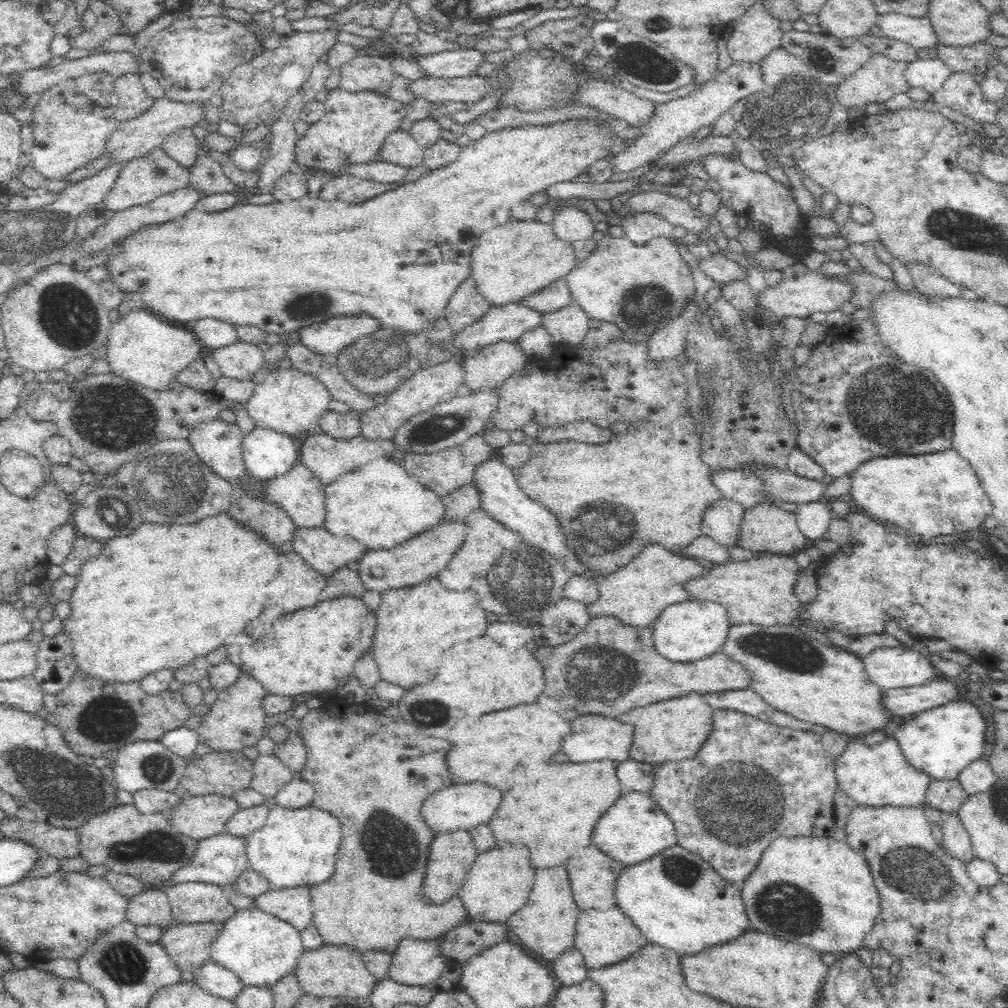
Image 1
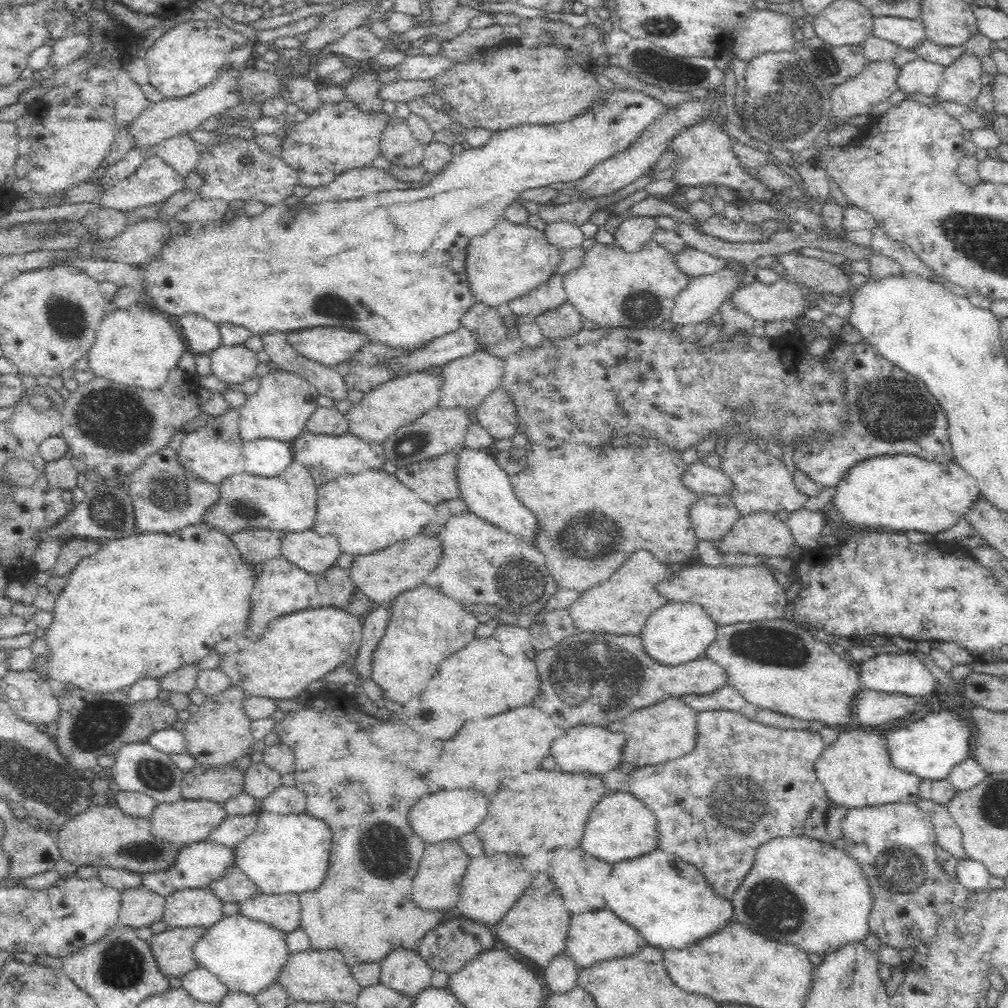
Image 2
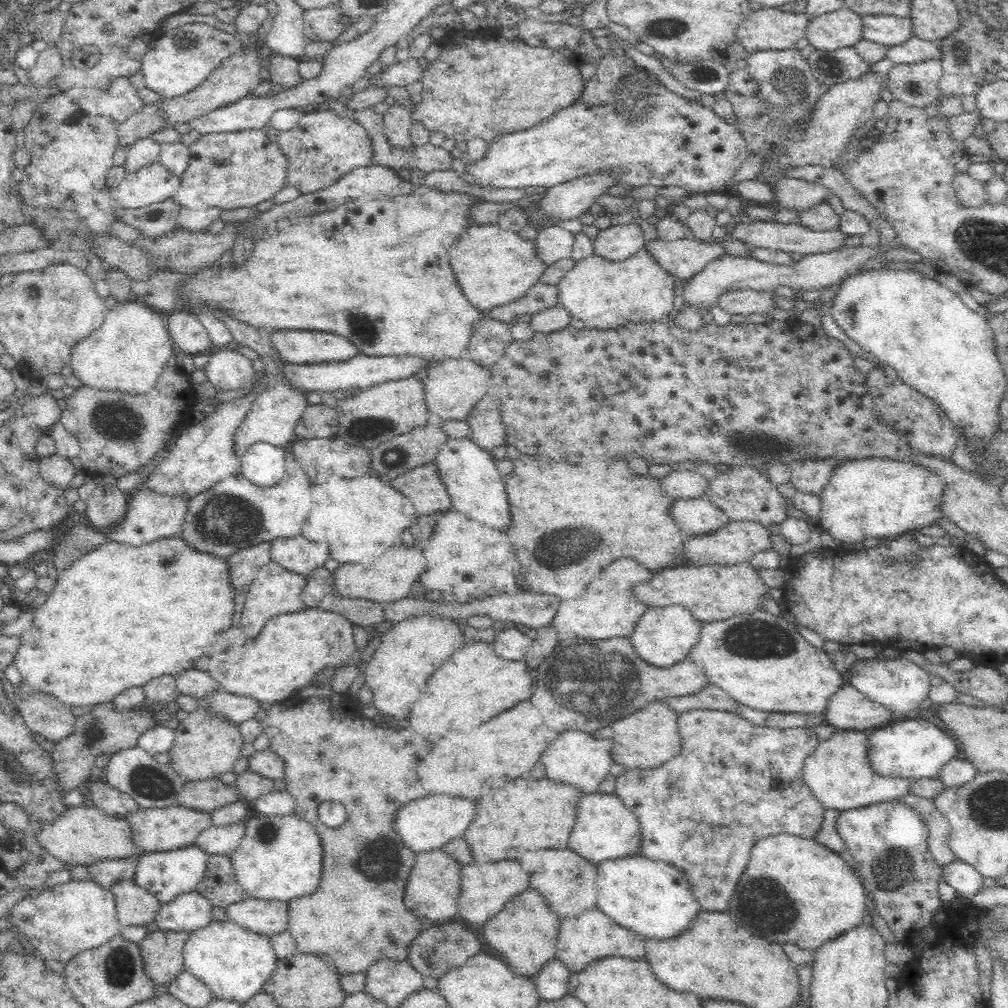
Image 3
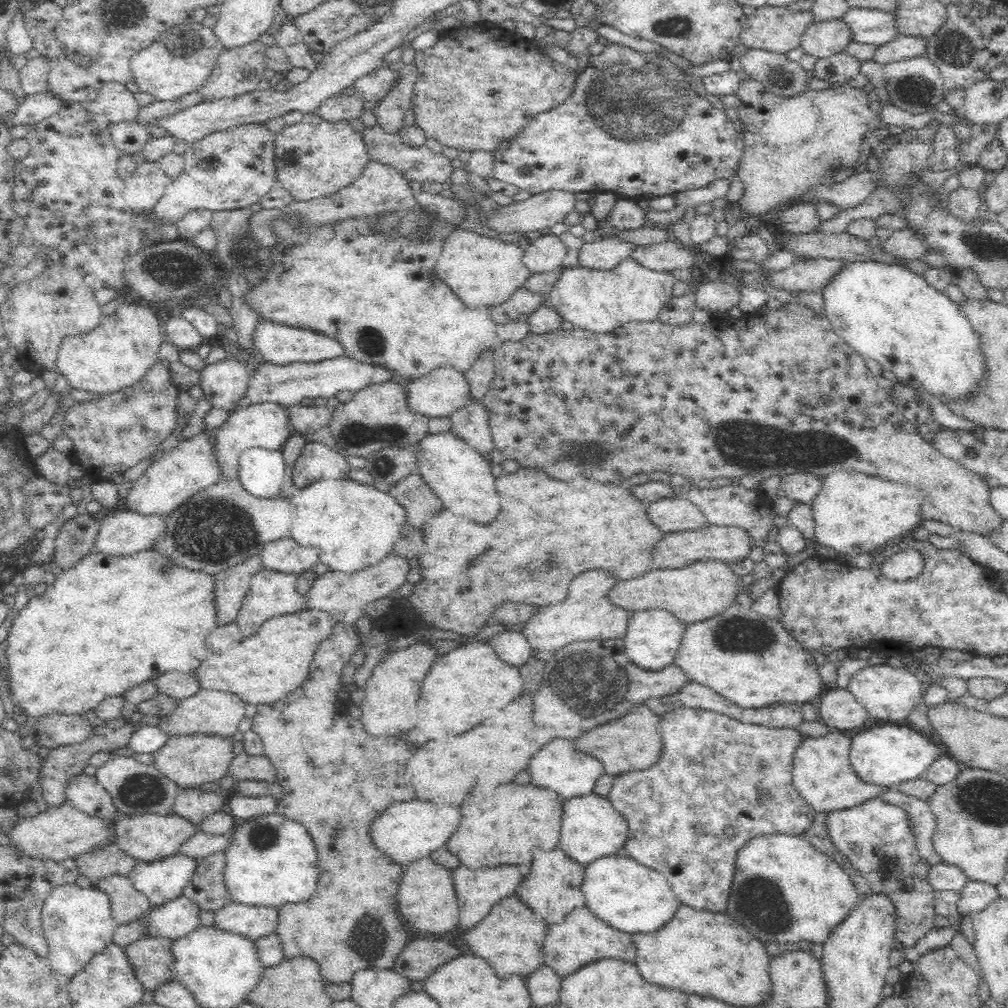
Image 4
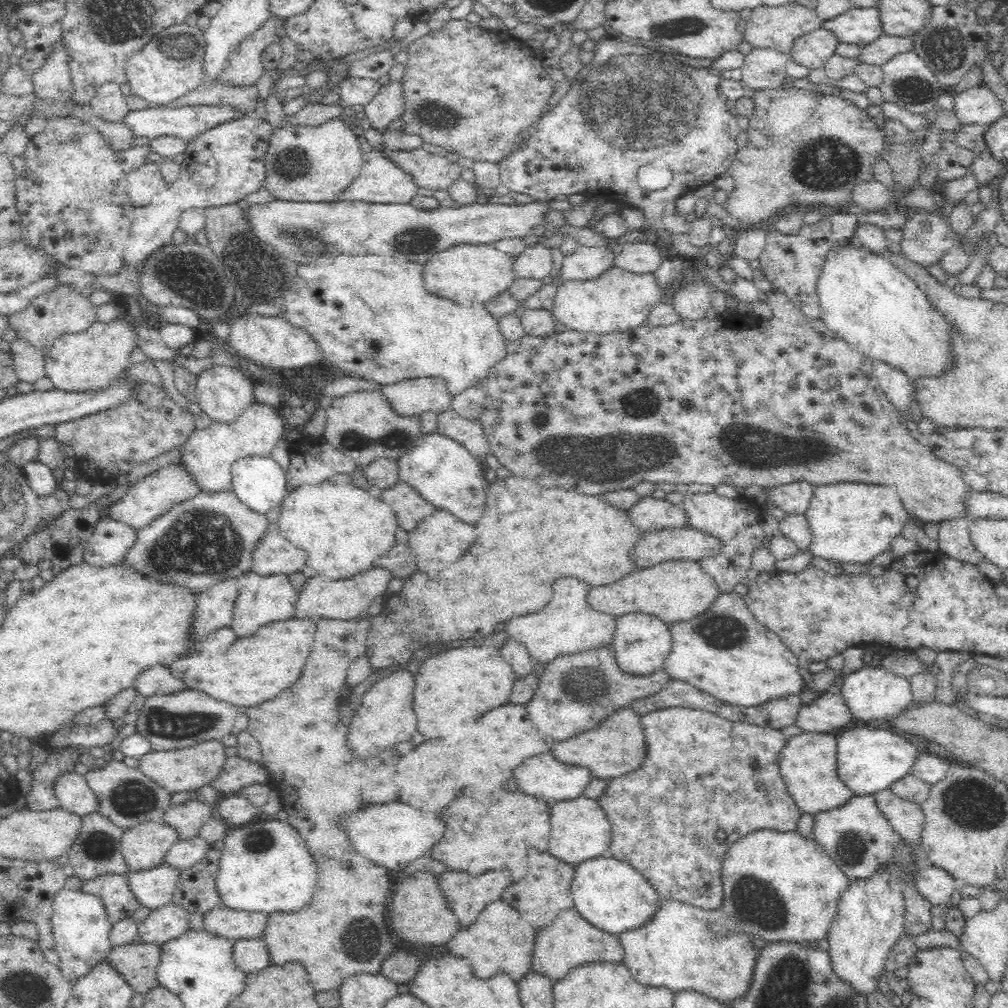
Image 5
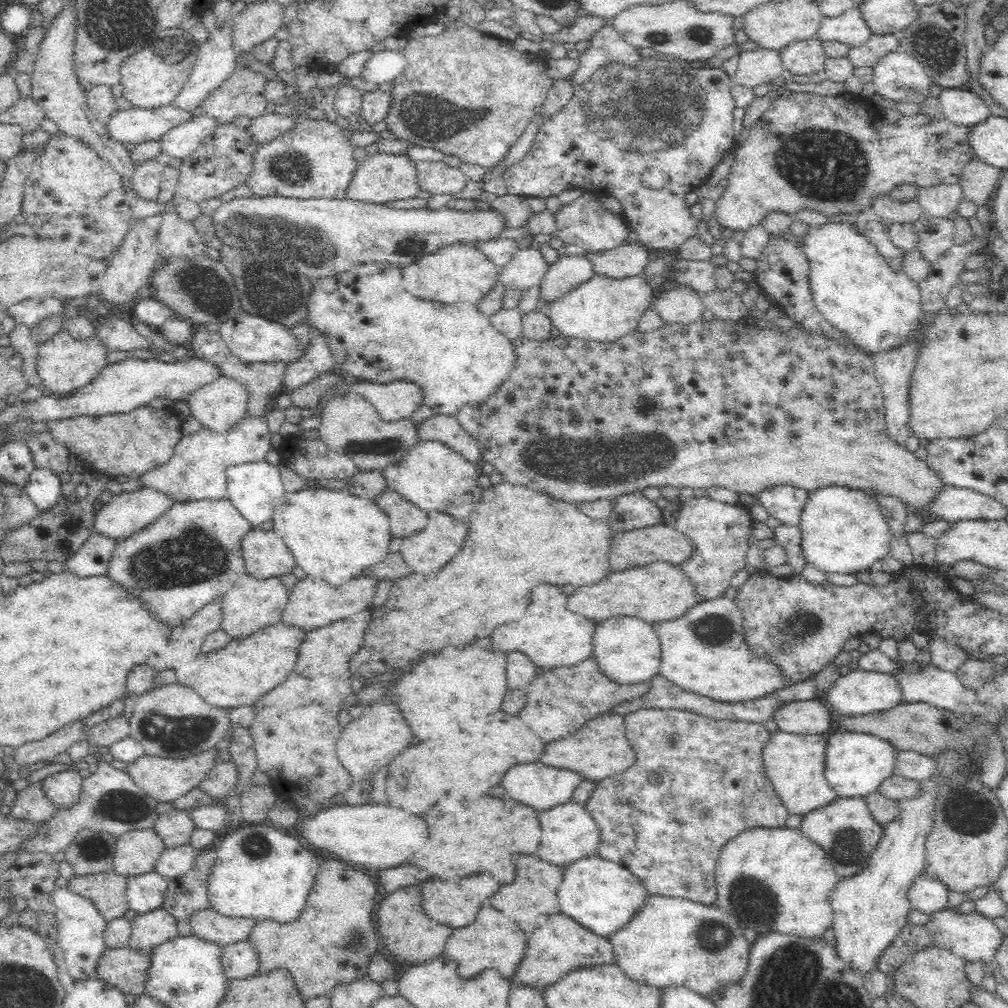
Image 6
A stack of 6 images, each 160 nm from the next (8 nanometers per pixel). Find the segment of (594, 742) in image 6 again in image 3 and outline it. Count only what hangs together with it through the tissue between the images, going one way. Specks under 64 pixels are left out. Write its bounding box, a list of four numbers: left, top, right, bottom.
[594,699,682,769]

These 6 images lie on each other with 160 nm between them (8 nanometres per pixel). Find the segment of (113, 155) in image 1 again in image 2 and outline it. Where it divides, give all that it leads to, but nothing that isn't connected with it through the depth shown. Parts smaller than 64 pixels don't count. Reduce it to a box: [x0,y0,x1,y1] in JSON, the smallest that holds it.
[127,69,242,150]

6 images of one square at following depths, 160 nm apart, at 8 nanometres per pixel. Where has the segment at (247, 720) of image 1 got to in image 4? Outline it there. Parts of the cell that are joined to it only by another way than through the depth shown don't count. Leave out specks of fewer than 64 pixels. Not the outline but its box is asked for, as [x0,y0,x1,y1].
[153,733,234,790]

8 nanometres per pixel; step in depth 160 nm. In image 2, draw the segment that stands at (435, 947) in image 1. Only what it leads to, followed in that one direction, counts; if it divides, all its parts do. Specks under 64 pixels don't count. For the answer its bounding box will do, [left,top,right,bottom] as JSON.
[380,948,434,996]

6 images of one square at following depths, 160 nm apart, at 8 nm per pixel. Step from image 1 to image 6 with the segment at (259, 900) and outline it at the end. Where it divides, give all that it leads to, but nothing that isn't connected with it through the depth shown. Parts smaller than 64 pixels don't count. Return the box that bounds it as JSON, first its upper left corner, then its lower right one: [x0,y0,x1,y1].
[188,907,258,946]

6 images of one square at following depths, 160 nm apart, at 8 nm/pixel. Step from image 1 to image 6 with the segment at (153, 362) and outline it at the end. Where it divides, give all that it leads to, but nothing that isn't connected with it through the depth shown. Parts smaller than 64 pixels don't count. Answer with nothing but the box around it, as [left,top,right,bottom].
[38,332,110,395]

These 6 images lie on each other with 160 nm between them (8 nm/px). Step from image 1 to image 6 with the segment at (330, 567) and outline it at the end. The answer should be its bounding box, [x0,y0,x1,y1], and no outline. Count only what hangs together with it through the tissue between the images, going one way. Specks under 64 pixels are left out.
[244,528,296,579]

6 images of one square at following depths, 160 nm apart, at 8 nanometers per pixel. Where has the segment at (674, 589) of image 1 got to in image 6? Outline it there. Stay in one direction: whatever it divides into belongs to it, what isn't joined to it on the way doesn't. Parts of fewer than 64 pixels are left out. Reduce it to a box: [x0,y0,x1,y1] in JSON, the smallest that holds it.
[492,584,597,668]

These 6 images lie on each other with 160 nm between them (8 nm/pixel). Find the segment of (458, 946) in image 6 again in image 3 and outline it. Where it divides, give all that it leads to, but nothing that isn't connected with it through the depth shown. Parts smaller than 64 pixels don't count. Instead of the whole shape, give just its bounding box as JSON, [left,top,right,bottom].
[482,888,562,975]

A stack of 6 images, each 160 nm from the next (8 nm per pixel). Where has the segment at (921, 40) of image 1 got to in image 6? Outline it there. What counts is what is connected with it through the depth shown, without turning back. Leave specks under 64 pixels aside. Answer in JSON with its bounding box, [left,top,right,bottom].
[816,6,873,48]

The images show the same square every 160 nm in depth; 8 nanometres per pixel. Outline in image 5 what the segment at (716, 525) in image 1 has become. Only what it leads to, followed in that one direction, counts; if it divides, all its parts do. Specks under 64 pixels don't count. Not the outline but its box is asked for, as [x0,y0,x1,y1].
[628,493,691,532]

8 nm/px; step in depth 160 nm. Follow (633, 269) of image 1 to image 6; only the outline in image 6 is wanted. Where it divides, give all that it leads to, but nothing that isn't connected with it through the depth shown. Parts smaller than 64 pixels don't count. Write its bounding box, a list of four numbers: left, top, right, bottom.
[546,274,657,341]

